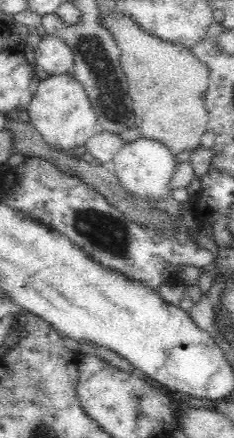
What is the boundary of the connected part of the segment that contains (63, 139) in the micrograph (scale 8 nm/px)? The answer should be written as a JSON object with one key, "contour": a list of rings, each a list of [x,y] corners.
{"contour":[[[72,72],[49,75],[49,78],[42,80],[27,109],[33,128],[53,148],[66,151],[78,148],[98,131],[98,116],[83,85]]]}

